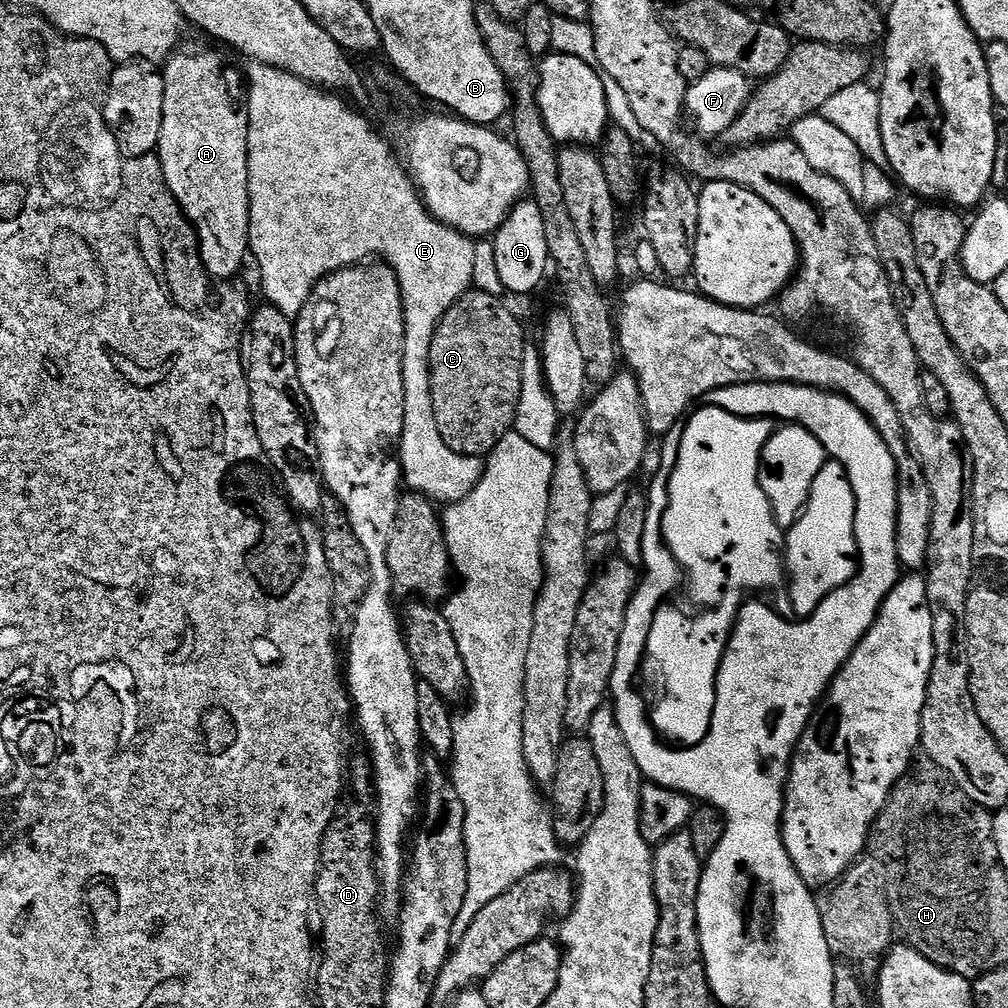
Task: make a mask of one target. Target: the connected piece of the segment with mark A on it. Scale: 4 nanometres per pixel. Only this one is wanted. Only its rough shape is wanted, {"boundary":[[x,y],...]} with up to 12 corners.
{"boundary":[[224,60],[162,68],[158,155],[213,279],[249,244],[248,114]]}

